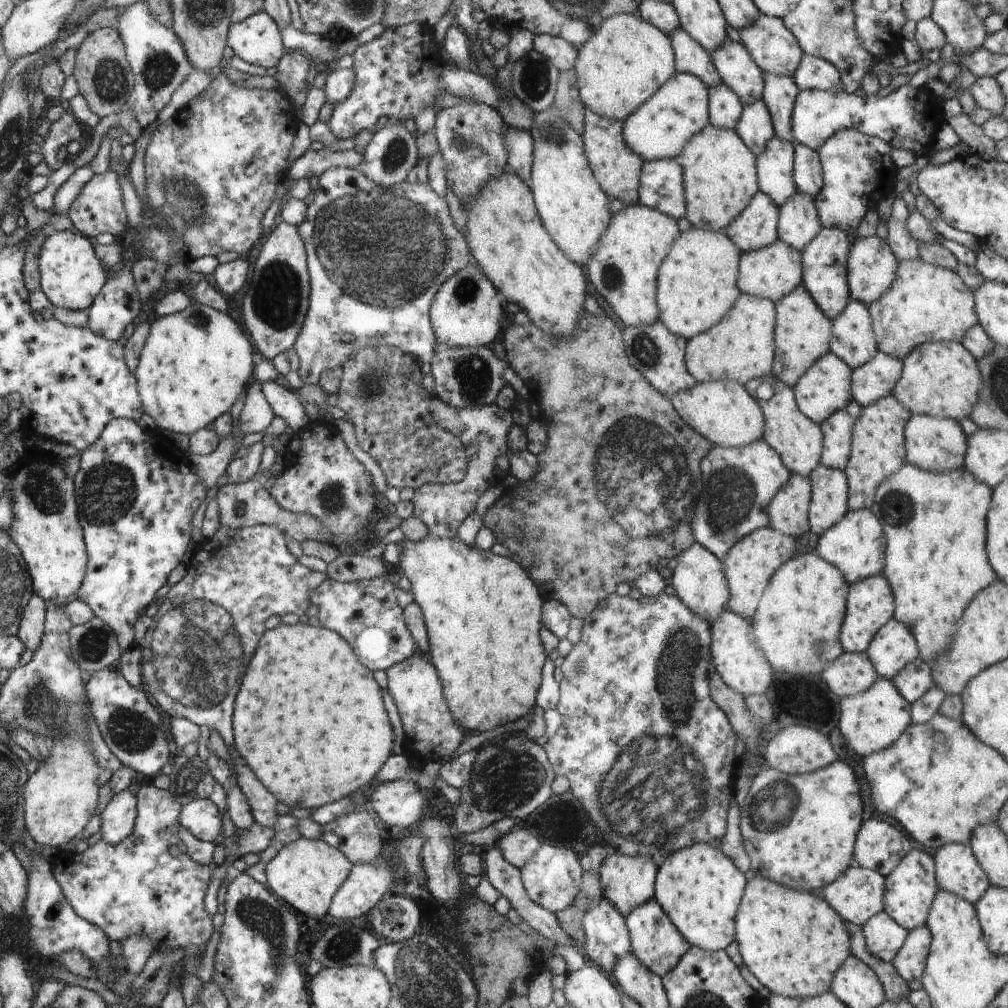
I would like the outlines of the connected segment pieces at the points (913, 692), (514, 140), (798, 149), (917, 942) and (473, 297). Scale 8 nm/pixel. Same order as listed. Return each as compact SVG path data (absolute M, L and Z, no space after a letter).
M920 657L909 662L891 681L910 704L924 696L934 685L931 668Z
M507 127L504 142L508 153L508 169L515 172L531 188L534 156L533 136L528 131Z
M794 143L794 168L793 168L793 181L798 193L804 193L811 199L823 189L823 170L819 159L818 151L811 149L810 147L801 145L800 143Z
M926 925L907 931L908 936L894 957L897 973L907 983L921 980L931 945L931 932Z
M474 262L448 278L434 295L430 309L431 325L437 342L451 347L492 347L502 335L502 298L498 293L484 271Z

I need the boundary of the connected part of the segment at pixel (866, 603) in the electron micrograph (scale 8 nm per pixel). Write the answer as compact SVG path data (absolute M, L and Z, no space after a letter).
M883 575L868 577L850 585L846 614L840 629L840 642L844 653L864 653L879 628L893 618L894 597Z

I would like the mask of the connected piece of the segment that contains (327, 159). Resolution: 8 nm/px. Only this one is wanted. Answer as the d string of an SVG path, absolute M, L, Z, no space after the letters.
M326 148L317 151L308 149L293 162L289 176L291 182L296 182L300 179L309 179L311 176L322 176L327 170L336 167L356 169L362 161L363 156L356 149L343 151Z

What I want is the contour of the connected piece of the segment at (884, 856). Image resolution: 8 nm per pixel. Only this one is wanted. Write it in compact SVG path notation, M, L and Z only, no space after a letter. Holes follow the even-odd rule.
M876 818L868 819L861 824L855 840L854 863L862 868L879 872L883 877L887 877L899 865L900 859L910 850L910 845L906 836L894 828L894 826ZM892 840L900 840L904 848L899 853L892 853L888 845Z

